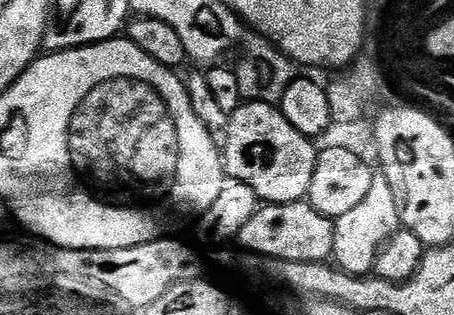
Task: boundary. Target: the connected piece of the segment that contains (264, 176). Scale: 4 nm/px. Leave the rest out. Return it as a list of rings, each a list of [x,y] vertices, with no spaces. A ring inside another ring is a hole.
[[[270,99],[247,100],[230,113],[225,133],[227,145],[222,145],[223,167],[232,180],[240,180],[255,188],[260,201],[284,204],[307,200],[319,161],[316,141],[306,136],[285,118],[282,107]]]

